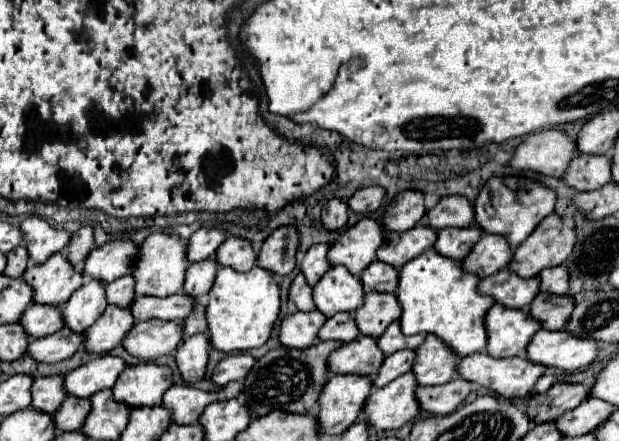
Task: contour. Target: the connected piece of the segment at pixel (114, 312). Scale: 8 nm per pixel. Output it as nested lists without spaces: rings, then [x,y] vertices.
[[[109,305],[101,317],[83,333],[83,349],[89,353],[111,351],[117,343],[121,343],[121,337],[125,337],[125,331],[129,331],[131,323],[135,321],[129,317],[129,309],[113,309]]]

